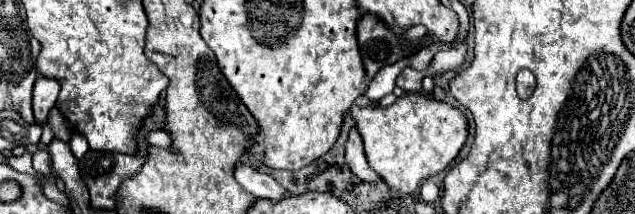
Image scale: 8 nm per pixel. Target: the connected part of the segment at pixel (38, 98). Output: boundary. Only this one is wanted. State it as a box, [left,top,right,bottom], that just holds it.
[33,77,59,123]

